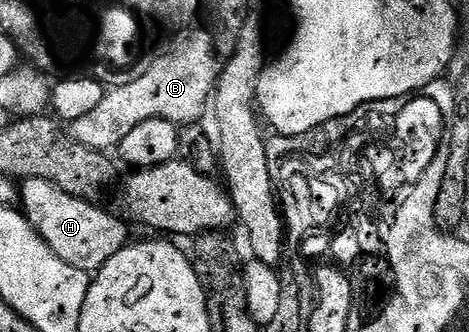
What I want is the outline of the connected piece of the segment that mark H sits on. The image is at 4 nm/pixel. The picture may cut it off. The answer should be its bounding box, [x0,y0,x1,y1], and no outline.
[18,176,129,274]

